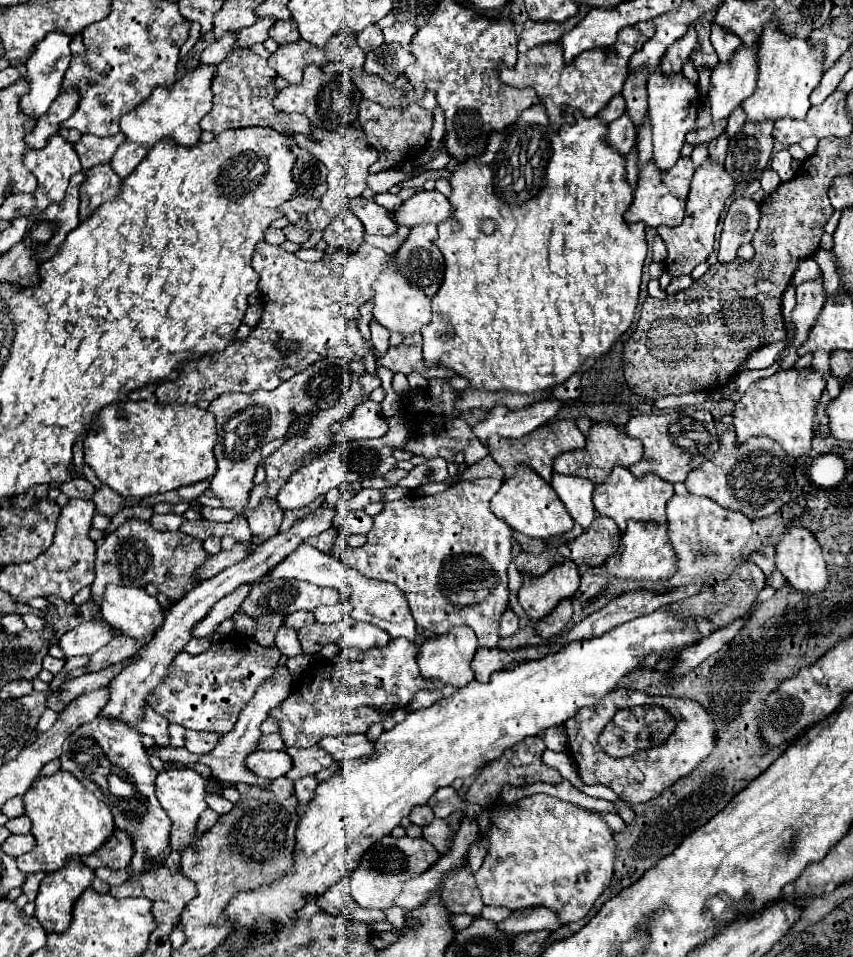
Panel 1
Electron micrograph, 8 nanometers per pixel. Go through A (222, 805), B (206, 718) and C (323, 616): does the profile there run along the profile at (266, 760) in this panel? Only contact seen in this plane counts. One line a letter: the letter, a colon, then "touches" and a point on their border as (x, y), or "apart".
A: apart
B: apart
C: apart

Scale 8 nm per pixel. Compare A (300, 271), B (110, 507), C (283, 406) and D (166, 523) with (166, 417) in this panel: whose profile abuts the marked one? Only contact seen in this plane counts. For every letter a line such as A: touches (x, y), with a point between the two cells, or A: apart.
A: touches (176, 403)
B: touches (113, 490)
C: touches (215, 443)
D: apart

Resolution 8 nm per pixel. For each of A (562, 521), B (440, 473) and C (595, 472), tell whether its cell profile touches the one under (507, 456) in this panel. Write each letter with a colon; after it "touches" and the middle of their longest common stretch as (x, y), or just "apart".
A: touches (532, 469)
B: apart
C: touches (568, 450)

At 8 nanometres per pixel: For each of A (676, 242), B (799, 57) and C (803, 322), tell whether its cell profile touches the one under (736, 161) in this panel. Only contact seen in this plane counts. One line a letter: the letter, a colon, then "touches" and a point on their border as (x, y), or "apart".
A: touches (729, 173)
B: touches (761, 120)
C: apart

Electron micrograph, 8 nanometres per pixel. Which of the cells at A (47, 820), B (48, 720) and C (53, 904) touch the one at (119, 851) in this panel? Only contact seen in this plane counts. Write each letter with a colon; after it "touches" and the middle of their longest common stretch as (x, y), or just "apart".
A: touches (101, 845)
B: apart
C: touches (87, 865)

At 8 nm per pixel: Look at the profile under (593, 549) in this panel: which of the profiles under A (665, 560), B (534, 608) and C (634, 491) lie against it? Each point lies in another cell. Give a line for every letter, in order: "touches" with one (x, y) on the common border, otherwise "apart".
A: touches (615, 551)
B: touches (571, 560)
C: touches (611, 518)

